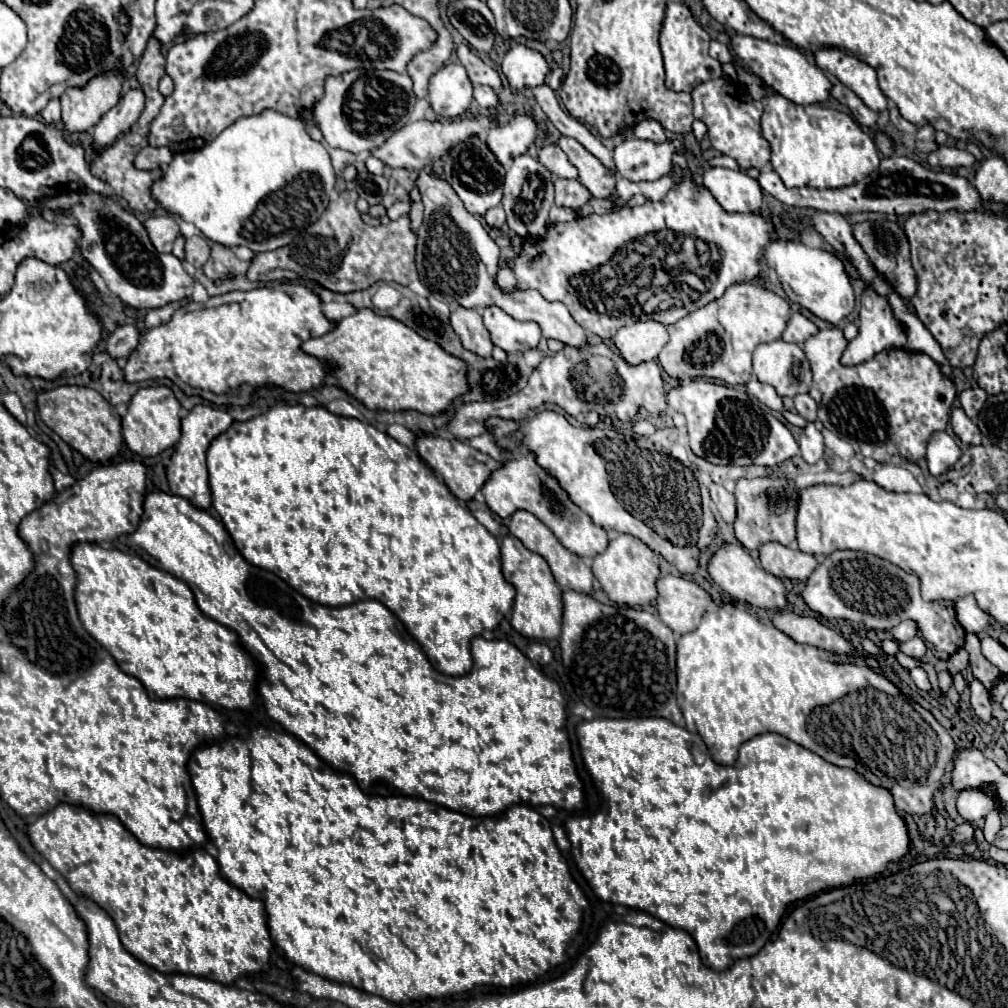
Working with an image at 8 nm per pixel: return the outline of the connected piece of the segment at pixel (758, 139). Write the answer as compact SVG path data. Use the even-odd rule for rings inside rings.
M724 77L710 79L692 91L692 103L694 117L708 127L708 139L716 151L736 159L744 169L754 167L762 171L770 163L770 145L760 135L760 115L764 107L760 101L754 101L742 87L724 81Z

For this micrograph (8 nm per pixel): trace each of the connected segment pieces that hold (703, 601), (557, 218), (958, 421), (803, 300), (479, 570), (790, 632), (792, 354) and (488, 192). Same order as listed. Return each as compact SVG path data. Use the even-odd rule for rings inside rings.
M666 575L658 579L658 617L674 633L690 633L700 623L700 617L712 605L710 593L706 593L698 583L680 577Z
M553 205L550 209L549 219L552 224L572 221L576 218L576 213L570 208L557 207Z
M962 407L952 409L950 425L952 425L952 431L960 437L962 443L966 443L966 445L978 445L978 443L980 443L980 431L978 431L978 427L972 423L972 419L964 413Z
M772 241L764 249L764 259L766 259L766 265L778 273L778 279L786 295L794 303L810 309L816 317L832 325L838 325L846 315L852 313L854 291L844 271L842 259L836 257L834 253L810 249L802 241Z
M276 405L264 415L258 415L248 421L236 421L226 433L218 435L208 449L208 473L212 505L222 517L222 523L228 529L234 545L248 563L272 571L292 589L320 605L344 607L362 599L380 601L404 623L408 633L422 645L430 663L444 675L466 675L472 669L470 641L482 635L482 631L486 629L496 629L498 623L504 619L502 613L508 613L512 609L512 597L516 597L516 591L512 589L512 585L508 585L508 581L504 581L498 539L476 521L468 507L452 495L446 483L434 475L434 471L420 459L416 451L398 443L390 435L374 429L372 425L366 425L358 419L338 417L326 411L324 407Z
M780 609L772 615L772 625L778 627L782 633L786 633L796 643L830 649L834 653L848 653L848 655L856 655L856 657L862 655L840 633L822 625L814 617L804 617L804 615L796 615L790 609Z
M782 339L762 343L754 351L754 375L760 383L768 383L780 397L808 393L812 383L810 365L804 351Z
M470 137L466 143L456 145L442 161L444 169L444 179L456 195L462 199L464 207L472 215L484 215L488 209L500 205L502 199L502 185L504 185L504 167L496 161L492 151L486 147L484 139L480 137Z

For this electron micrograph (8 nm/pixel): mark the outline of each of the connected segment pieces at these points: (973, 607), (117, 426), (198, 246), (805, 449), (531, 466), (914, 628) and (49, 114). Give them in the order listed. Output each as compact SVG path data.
M962 597L958 601L954 601L954 609L956 609L956 617L960 621L960 625L968 631L968 633L980 633L986 625L990 615L984 613L978 605L974 597Z
M64 385L48 393L38 393L38 413L42 421L62 437L62 441L94 463L106 463L122 449L122 419L94 389Z
M198 235L198 237L192 237L192 239L186 241L186 257L184 257L186 263L190 263L190 265L194 265L198 269L198 267L202 267L206 263L208 255L210 255L210 247L204 241L204 237Z
M808 423L802 429L802 433L798 437L798 445L800 445L802 459L810 465L814 465L824 455L824 439L822 439L822 433L814 427L814 423Z
M528 451L520 459L512 459L502 469L494 471L488 483L482 487L482 493L486 497L488 507L502 519L512 517L512 513L520 509L536 515L556 535L556 539L578 557L592 559L604 553L604 549L608 547L610 539L606 531L602 527L596 527L590 517L568 499L564 489L560 489L560 485L542 467L536 465L534 455Z
M904 619L904 621L900 621L898 625L894 625L892 629L890 629L890 635L896 639L896 641L908 641L908 639L912 639L914 635L918 635L918 625L914 623L914 621L910 621L910 619Z
M52 99L44 109L42 109L42 119L44 123L48 125L56 125L60 121L60 101L58 99Z

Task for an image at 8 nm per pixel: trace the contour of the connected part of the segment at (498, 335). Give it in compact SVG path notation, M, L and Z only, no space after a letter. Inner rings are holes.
M490 305L482 309L484 315L484 325L488 327L492 335L492 343L506 353L516 353L516 351L528 351L538 347L542 333L540 327L532 321L516 321L508 313L504 313L500 307Z

